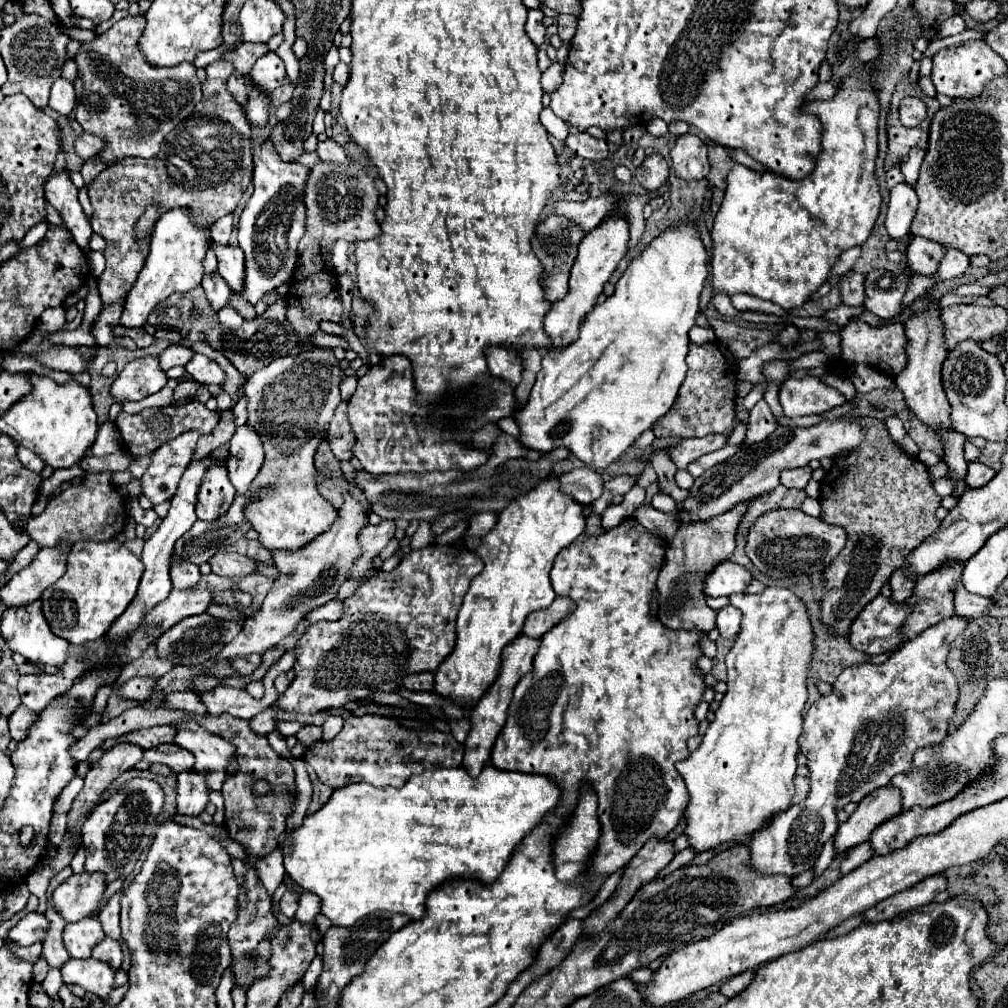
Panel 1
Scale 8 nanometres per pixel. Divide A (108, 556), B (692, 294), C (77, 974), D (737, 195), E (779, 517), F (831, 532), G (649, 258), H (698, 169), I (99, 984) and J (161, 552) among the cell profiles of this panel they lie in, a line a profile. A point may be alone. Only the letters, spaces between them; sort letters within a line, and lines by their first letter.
A
B G
C I
D
E F
H
J

